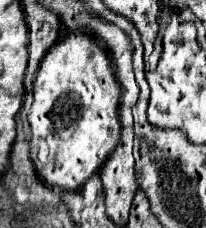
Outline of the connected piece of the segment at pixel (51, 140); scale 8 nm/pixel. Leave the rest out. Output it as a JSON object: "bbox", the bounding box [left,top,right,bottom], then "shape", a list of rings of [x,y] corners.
{"bbox":[28,36,120,190],"shape":[[[62,36],[62,40],[58,40],[50,48],[38,68],[34,80],[34,102],[28,112],[28,122],[32,128],[30,158],[42,182],[46,182],[48,186],[58,186],[62,190],[82,190],[84,182],[102,168],[102,164],[114,150],[114,144],[118,144],[118,104],[120,88],[118,80],[114,80],[108,52],[104,48],[98,48],[98,44],[90,40],[90,36]]]}

